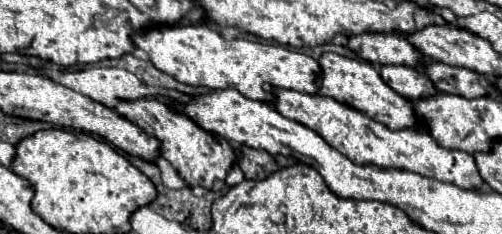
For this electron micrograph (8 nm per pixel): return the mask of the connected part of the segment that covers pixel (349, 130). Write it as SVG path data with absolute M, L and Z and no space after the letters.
M265 85L267 91L273 91L277 101L275 109L285 115L287 119L299 121L305 127L319 133L333 149L343 153L347 159L351 159L355 165L379 165L379 167L393 167L393 169L405 169L419 173L423 177L431 177L443 183L453 183L461 189L481 189L483 179L475 167L475 157L465 151L457 149L445 149L441 147L427 131L417 129L401 129L391 131L383 123L377 123L369 119L365 113L347 107L331 97L323 95L305 95L291 89L271 89Z

